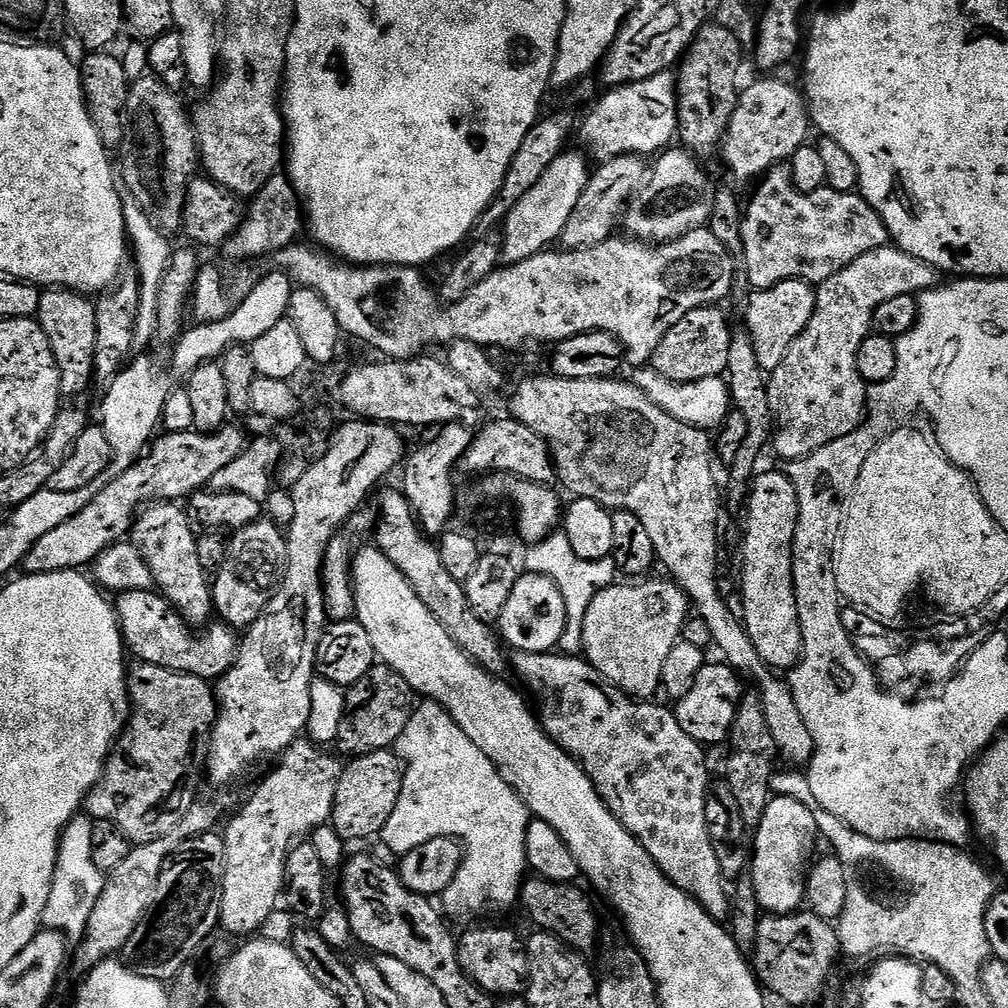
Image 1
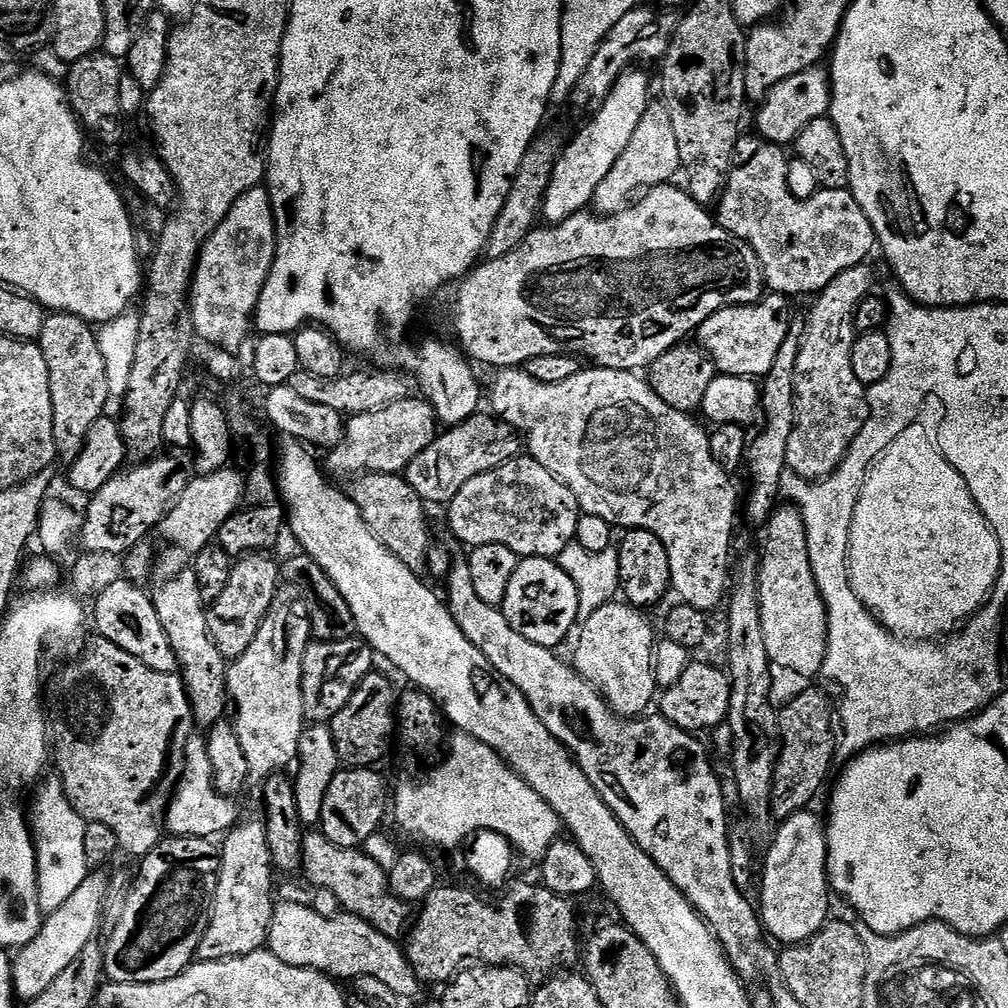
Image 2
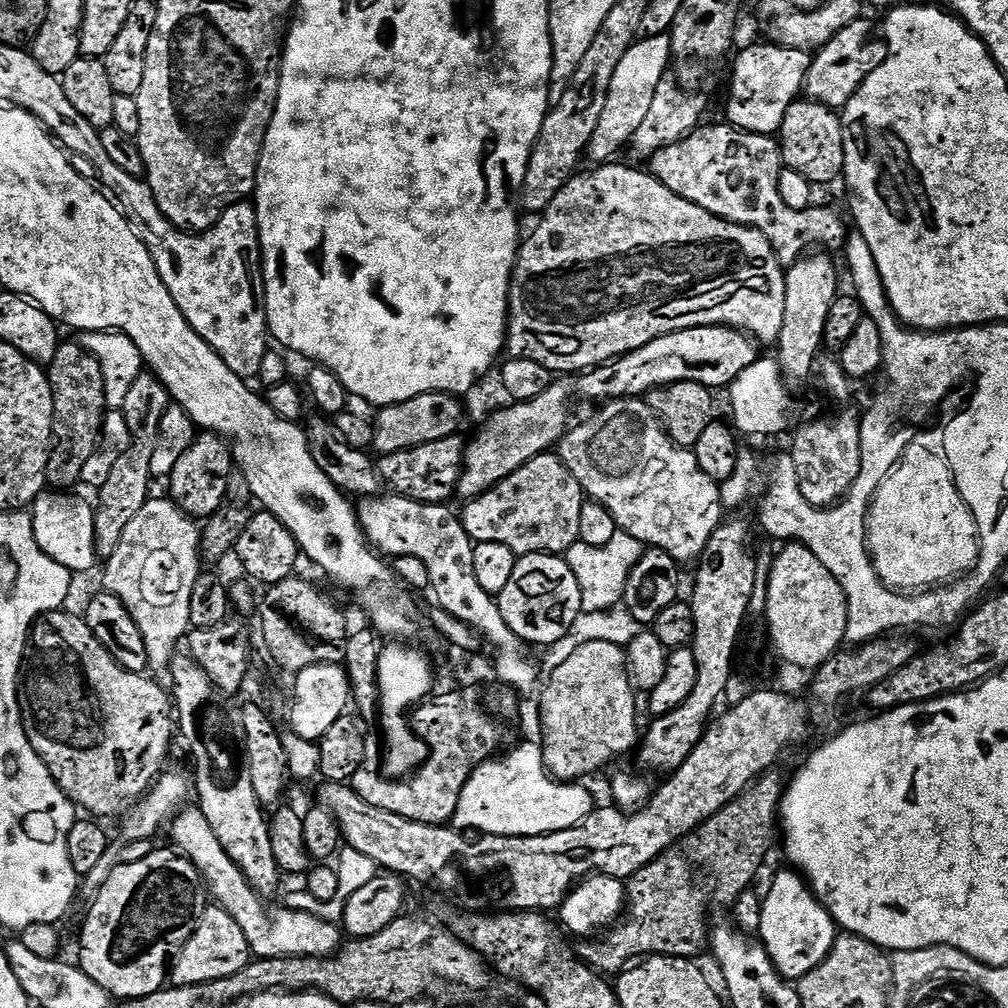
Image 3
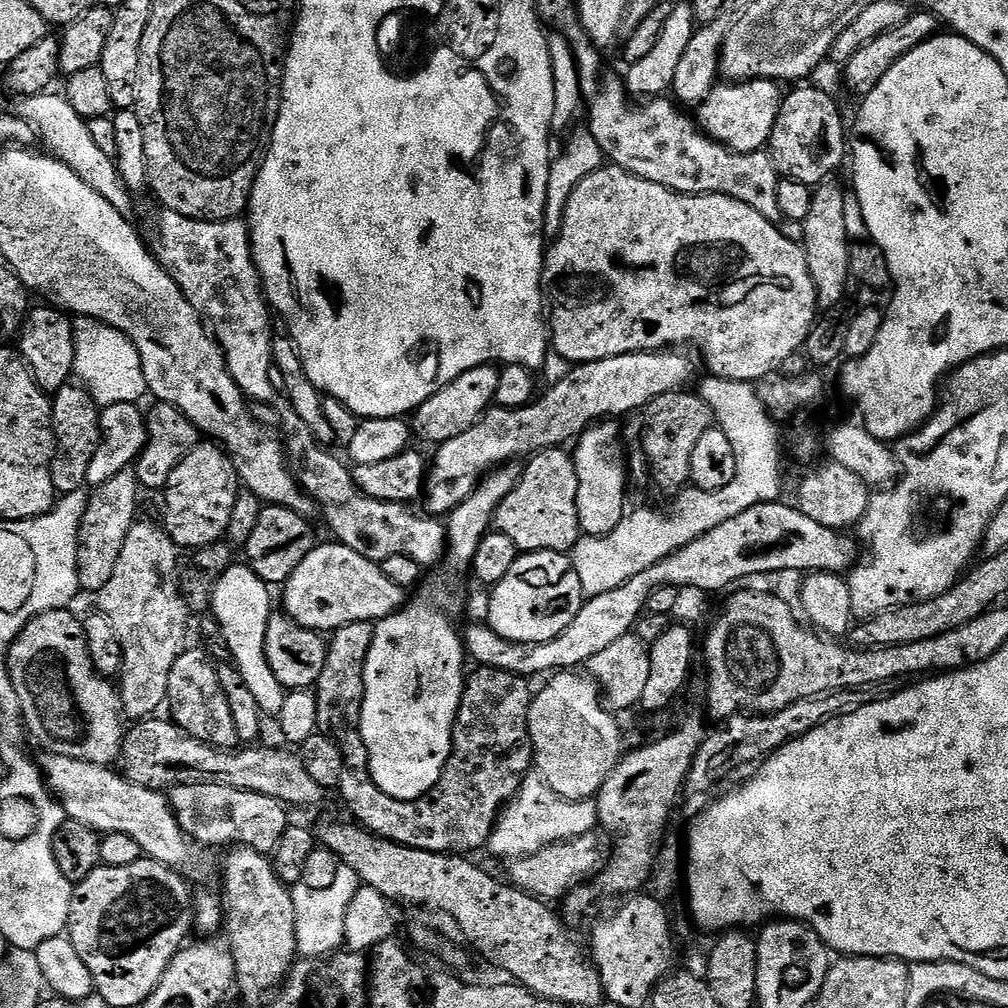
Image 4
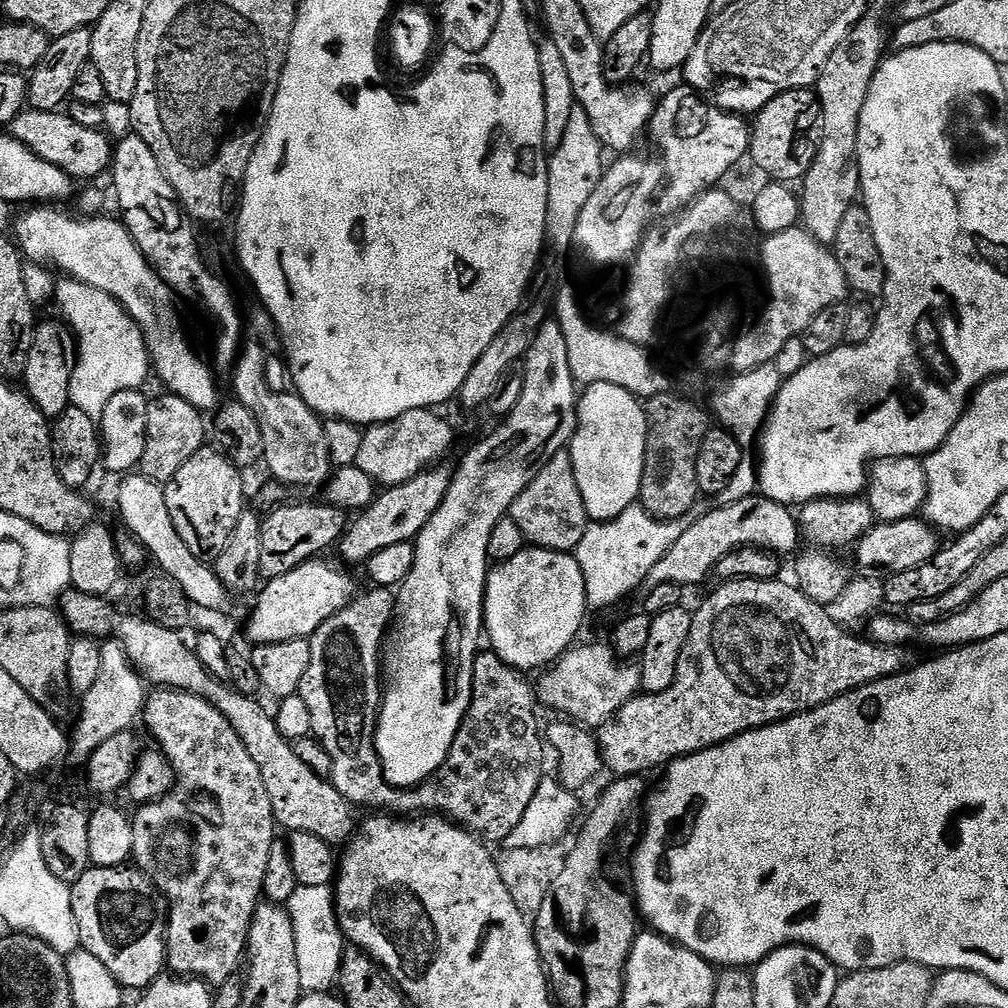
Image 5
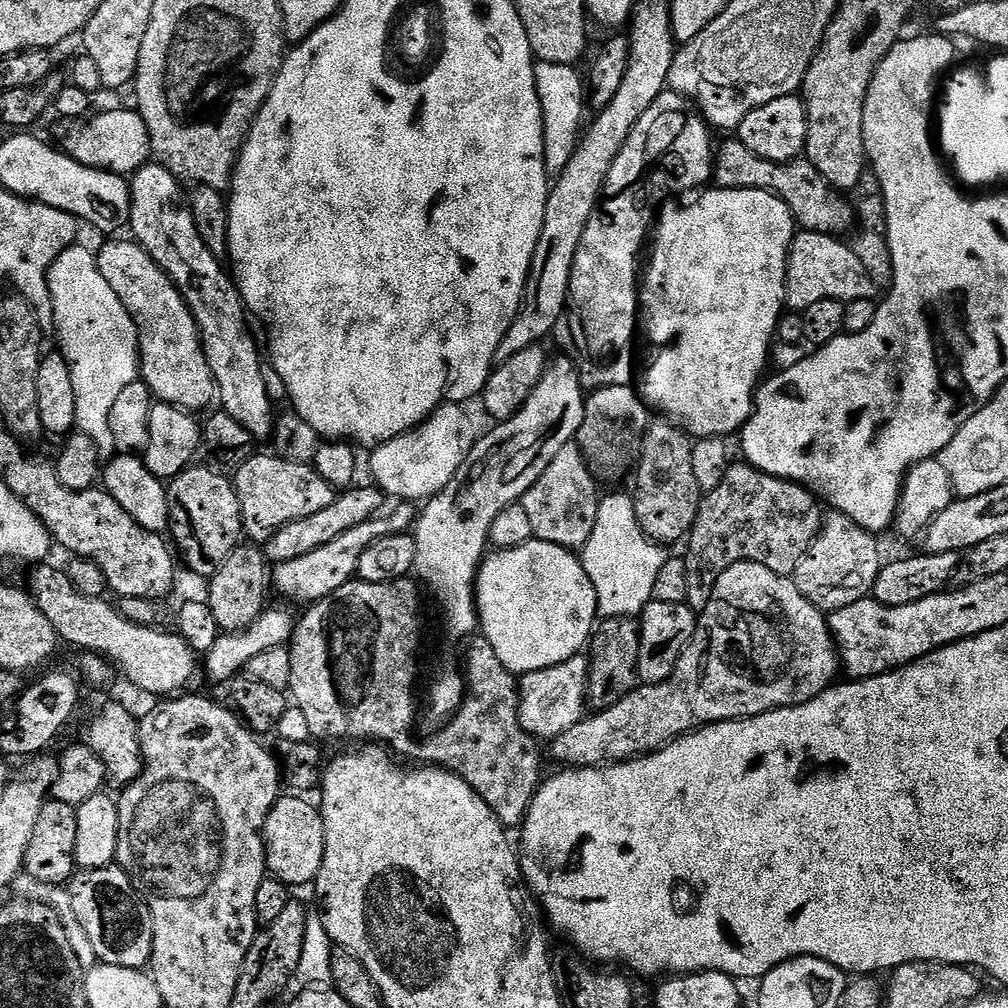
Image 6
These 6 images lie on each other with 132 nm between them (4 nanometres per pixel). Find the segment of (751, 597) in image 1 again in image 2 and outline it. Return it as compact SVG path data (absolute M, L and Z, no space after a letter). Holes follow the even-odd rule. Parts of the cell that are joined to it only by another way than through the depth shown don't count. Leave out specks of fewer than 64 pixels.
M795 504L777 507L766 525L768 541L760 556L760 613L766 634L766 653L772 662L809 678L819 677L828 645L828 615L810 570L806 526Z

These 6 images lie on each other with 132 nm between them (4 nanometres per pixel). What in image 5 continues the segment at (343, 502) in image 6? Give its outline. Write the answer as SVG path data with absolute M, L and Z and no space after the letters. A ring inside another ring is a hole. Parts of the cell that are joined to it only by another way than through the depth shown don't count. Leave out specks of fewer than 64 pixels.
M285 502L269 511L261 519L262 558L260 574L265 581L278 578L299 564L317 559L328 547L335 545L349 527L344 509L327 502L320 504L291 504Z

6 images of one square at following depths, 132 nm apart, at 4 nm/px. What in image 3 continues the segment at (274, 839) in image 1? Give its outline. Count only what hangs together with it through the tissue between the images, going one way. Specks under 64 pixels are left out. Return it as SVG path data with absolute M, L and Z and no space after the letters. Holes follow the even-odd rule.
M209 906L204 911L200 924L194 930L190 942L182 946L170 968L170 980L173 985L181 988L191 988L197 984L209 984L222 978L230 978L230 974L238 974L250 963L250 953L246 934L242 934L242 926L226 914L219 906Z

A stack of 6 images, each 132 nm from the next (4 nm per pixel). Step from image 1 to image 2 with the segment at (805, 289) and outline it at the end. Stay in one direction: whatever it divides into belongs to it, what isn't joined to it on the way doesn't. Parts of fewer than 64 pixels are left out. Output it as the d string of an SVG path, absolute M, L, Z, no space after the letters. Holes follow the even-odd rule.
M768 294L757 304L735 304L718 310L696 329L695 343L716 363L717 373L763 378L770 366L774 366L778 350L782 350L782 342L786 342L794 326L792 304L789 297Z

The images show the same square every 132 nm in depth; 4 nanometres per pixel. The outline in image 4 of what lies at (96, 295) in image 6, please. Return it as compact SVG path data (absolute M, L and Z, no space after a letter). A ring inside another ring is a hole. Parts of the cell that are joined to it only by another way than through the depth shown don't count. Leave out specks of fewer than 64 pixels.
M78 316L72 320L74 334L74 354L76 355L75 379L87 388L101 409L115 404L134 404L143 401L148 392L146 374L142 370L142 358L134 346L134 342L126 334L122 334L114 326L103 324L101 320L91 320L89 316Z

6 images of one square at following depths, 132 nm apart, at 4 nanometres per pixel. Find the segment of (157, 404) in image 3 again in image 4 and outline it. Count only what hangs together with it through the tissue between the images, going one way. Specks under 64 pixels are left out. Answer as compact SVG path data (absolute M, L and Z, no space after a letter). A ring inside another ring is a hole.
M135 471L119 472L110 478L110 482L102 482L91 489L86 506L86 514L82 514L82 522L76 539L76 569L81 589L89 594L99 594L102 586L110 582L114 574L114 566L118 566L118 554L122 554L122 545L126 543L126 534L130 534L133 524L137 523L136 492L138 481Z

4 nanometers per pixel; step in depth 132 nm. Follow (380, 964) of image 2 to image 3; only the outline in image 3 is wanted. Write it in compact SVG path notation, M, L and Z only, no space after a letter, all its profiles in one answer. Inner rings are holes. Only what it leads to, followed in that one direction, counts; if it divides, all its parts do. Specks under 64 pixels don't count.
M185 807L175 817L171 828L172 836L176 839L177 845L175 844L175 847L188 857L189 862L204 877L204 887L207 888L209 897L219 907L224 908L226 914L230 914L230 918L234 918L234 922L238 922L238 926L242 926L242 934L246 934L248 951L253 957L265 960L266 958L294 958L295 956L333 956L335 952L340 951L342 947L342 939L340 940L342 928L339 923L323 920L320 916L315 916L309 912L299 912L287 906L281 906L277 910L276 920L268 913L268 908L264 905L267 904L265 897L252 889L246 874L242 874L242 870L238 870L234 858L230 858L230 854L226 854L226 850L222 850L222 842L218 842L214 830L210 830L210 822L206 822L206 818L200 813L199 807Z

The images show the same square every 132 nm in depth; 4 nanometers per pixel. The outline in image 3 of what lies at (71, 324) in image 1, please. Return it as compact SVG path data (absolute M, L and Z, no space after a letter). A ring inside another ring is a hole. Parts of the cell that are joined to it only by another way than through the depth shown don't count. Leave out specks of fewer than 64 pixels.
M79 342L61 343L58 354L47 365L48 381L54 398L56 421L52 435L52 457L48 463L48 484L56 490L72 490L81 483L82 466L96 452L108 403L102 378L102 366Z

